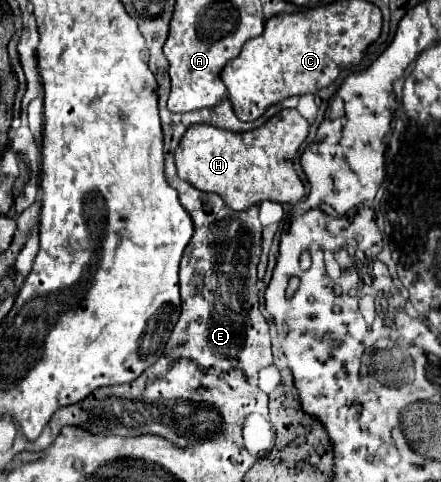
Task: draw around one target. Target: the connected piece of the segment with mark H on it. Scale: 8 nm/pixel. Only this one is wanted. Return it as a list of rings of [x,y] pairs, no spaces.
[[[281,110],[263,126],[247,132],[195,124],[189,126],[175,150],[177,174],[203,192],[219,194],[233,210],[249,210],[265,200],[297,204],[305,196],[305,188],[293,170],[293,156],[307,134],[309,122],[297,110]]]

